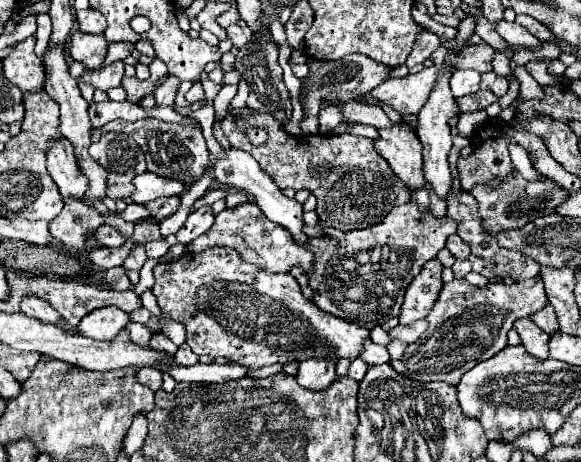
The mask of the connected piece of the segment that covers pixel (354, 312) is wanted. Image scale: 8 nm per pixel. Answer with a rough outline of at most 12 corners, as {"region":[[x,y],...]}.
{"region":[[417,203],[309,237],[313,303],[367,329],[457,231]]}

